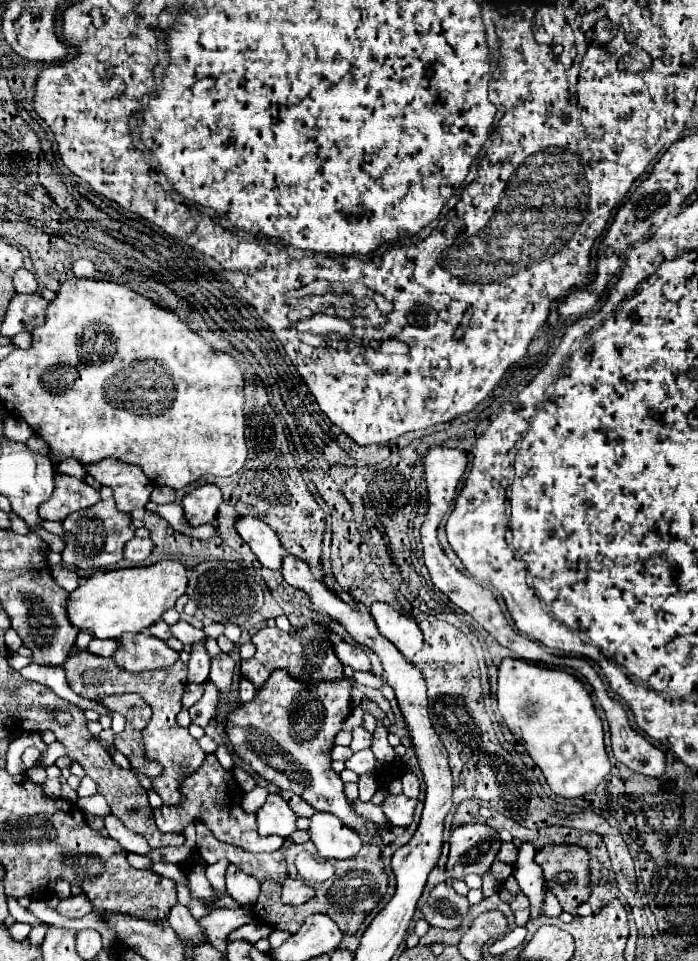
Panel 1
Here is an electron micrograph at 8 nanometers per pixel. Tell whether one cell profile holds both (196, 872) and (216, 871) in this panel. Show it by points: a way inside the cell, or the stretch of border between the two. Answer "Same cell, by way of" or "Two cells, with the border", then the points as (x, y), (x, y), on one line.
Two cells, with the border (208, 864), (208, 867), (206, 868), (206, 876), (209, 880), (209, 883), (211, 884), (211, 887), (214, 889), (213, 901)

